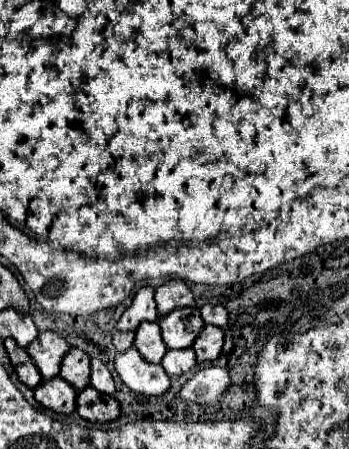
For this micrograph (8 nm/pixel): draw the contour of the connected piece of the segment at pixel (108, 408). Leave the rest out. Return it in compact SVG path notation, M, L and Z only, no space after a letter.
M87 386L77 394L77 412L81 418L89 422L99 422L99 424L117 420L121 414L119 402L113 396L99 394L91 386Z

